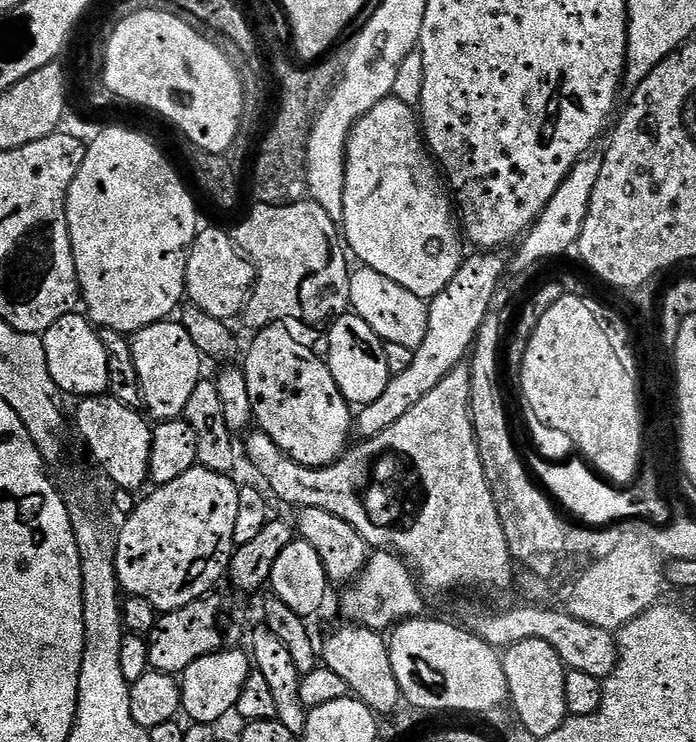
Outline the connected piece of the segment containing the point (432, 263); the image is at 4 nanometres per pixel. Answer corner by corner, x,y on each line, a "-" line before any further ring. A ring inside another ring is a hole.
391,95
361,116
348,136
344,169
346,198
342,236
347,251
353,257
356,255
363,267
378,270
378,274
386,274
386,278
398,282
398,286
406,286
406,290
410,290
410,294
418,294
418,298
429,301
442,294
442,290
450,286
454,274
458,274
460,269
462,236
454,219
453,201
426,147
422,125
413,105

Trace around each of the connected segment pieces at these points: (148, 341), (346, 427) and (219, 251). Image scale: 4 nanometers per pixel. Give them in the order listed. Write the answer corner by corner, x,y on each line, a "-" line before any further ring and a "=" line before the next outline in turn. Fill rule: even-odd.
175,319
159,320
157,324
146,326
131,333
134,350
134,367
138,369
138,382
144,399
143,407
153,421
179,420
186,410
186,402
194,395
194,386
202,378
200,372
206,364
205,357
194,346
189,331
=
271,324
269,328
261,328
255,333
256,336
252,340
252,345
248,348
248,357
242,361
242,367
246,374
246,386
250,389
250,406
252,407
252,419
255,427
261,432
270,434
270,438
274,438
276,445
285,452
290,458
294,458
294,462
298,462
302,466
307,468
327,468
328,465
339,460
350,447
350,441
348,441
348,435
353,435
354,432
354,412
350,407
347,400
345,400
343,394
338,390
338,386
334,382
334,378
330,374
328,369
328,361
323,355
320,356
316,352
311,352
304,344
299,344
290,333
287,332
287,327
280,324
=
201,227
192,247
186,253
184,290
193,305
210,314
211,318
232,322
244,311
256,283
256,270
251,260
237,248
231,235
220,228

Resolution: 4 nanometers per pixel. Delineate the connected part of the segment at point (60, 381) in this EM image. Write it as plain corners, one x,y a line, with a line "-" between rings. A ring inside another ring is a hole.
79,311
66,314
42,333
46,346
46,362
50,366
50,378
60,387
65,397
103,396
110,382
110,366
106,366
106,346
87,315

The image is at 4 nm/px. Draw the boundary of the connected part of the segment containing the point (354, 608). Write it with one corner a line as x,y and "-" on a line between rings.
373,551
360,575
343,592
344,597
340,600
340,608
345,616
343,619
361,624
364,628
388,630
397,622
419,617
423,613
420,611
424,608
424,600
420,597
422,589
417,577
395,552

